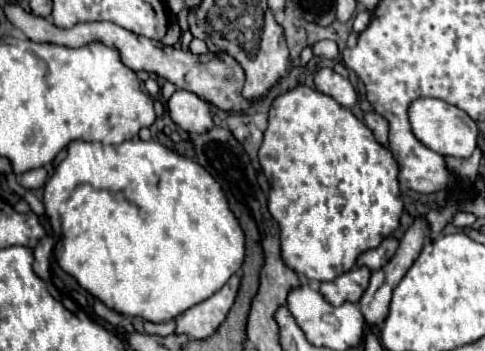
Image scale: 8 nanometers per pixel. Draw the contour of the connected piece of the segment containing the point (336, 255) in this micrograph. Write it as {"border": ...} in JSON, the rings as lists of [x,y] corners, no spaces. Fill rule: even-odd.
{"border":[[[297,84],[273,100],[259,162],[271,181],[269,212],[281,228],[283,262],[309,280],[325,282],[351,270],[361,252],[377,248],[399,228],[403,200],[391,148],[379,144],[369,126],[355,118],[351,110],[315,88]]]}

